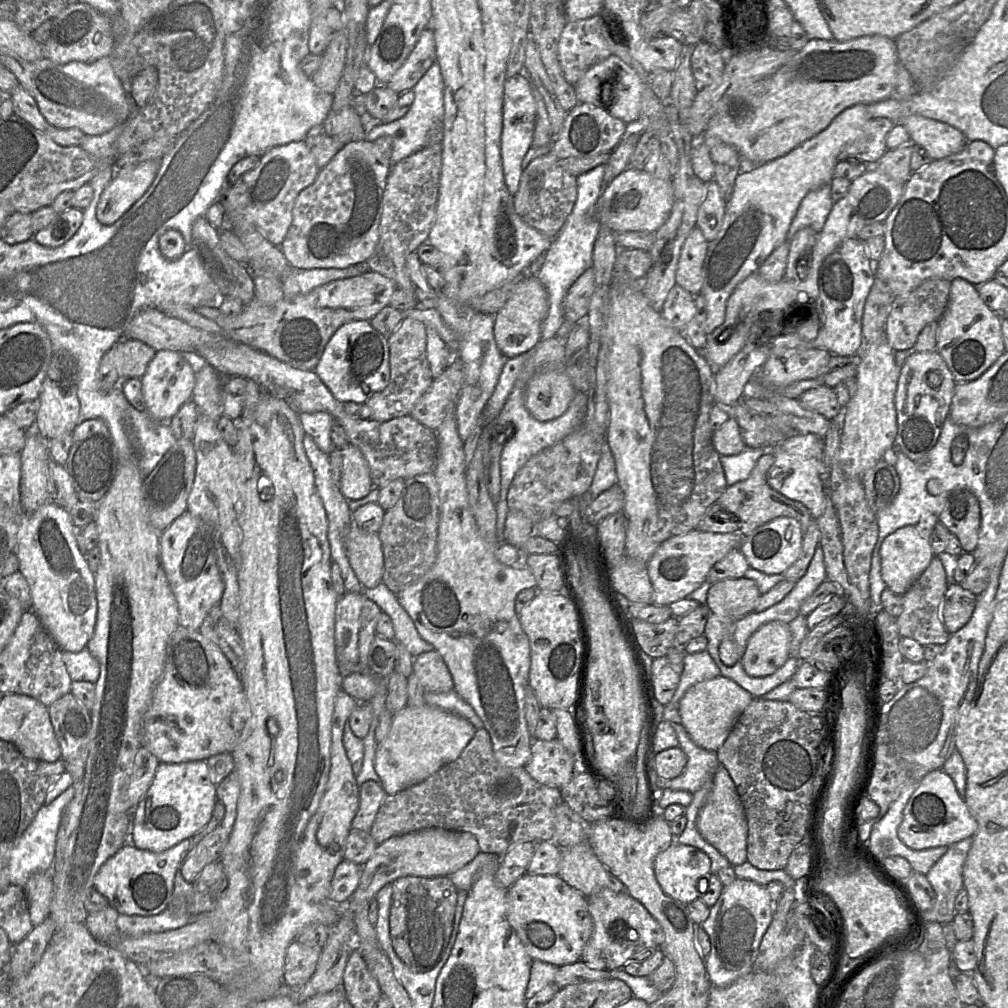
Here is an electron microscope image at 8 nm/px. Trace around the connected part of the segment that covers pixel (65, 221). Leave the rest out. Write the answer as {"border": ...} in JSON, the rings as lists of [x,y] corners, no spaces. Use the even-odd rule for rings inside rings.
{"border":[[[73,208],[58,213],[56,218],[44,229],[33,236],[38,244],[57,248],[69,241],[78,231],[83,220],[83,211]]]}

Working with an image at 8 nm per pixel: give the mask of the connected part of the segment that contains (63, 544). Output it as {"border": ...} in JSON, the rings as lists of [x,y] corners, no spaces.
{"border":[[[49,500],[36,511],[25,514],[17,534],[15,554],[19,560],[19,571],[25,576],[31,590],[31,610],[54,639],[61,651],[79,652],[91,639],[97,618],[95,573],[80,552],[74,536],[75,526],[69,512]]]}

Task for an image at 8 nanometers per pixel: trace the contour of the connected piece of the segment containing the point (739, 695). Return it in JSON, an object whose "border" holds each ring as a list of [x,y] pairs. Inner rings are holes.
{"border":[[[719,675],[690,687],[680,700],[681,724],[699,747],[717,751],[727,739],[740,715],[754,697],[733,680]]]}

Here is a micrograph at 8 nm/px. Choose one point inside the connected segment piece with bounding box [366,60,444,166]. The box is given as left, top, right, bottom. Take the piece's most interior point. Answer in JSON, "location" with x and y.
{"location":[411,132]}

